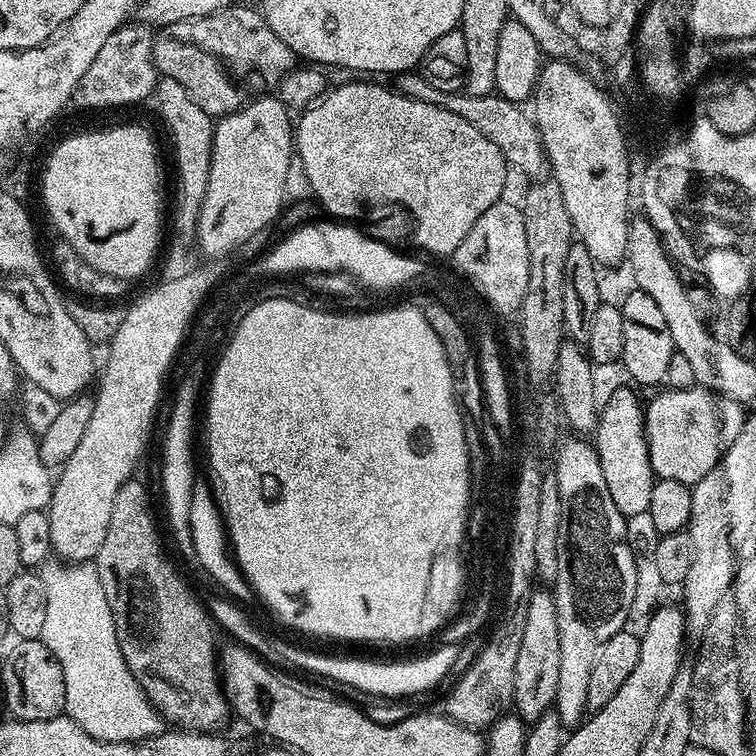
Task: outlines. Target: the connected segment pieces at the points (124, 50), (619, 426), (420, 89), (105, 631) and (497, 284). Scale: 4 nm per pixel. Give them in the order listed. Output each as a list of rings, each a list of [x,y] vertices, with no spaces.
[[[143,22],[129,23],[110,34],[106,46],[98,50],[94,62],[90,62],[86,74],[82,74],[72,95],[74,104],[80,108],[120,108],[123,104],[147,101],[158,79],[156,63],[152,60],[153,39],[153,29]]]
[[[616,392],[605,404],[603,401],[598,412],[594,439],[598,462],[602,462],[602,475],[606,478],[610,498],[614,498],[614,506],[618,506],[626,518],[648,511],[654,477],[644,433],[642,400],[640,404],[639,398],[632,392]]]
[[[416,70],[403,73],[399,80],[399,91],[403,92],[405,96],[414,98],[418,102],[430,102],[434,106],[450,110],[450,114],[458,114],[458,118],[466,118],[466,122],[470,122],[470,126],[474,126],[478,134],[486,134],[486,138],[490,138],[490,142],[498,146],[504,163],[508,165],[509,169],[516,171],[517,168],[518,171],[525,172],[528,176],[537,175],[536,177],[541,175],[540,171],[545,171],[546,157],[540,132],[536,129],[535,119],[529,113],[527,116],[520,104],[510,102],[499,94],[469,96],[464,90],[459,92],[434,90],[434,86],[430,86],[426,78],[422,78],[419,71]]]
[[[64,562],[59,566],[61,568],[56,568],[52,573],[47,573],[44,576],[44,585],[46,586],[46,622],[42,622],[40,639],[52,651],[54,658],[58,662],[58,666],[62,666],[62,678],[66,682],[65,713],[75,724],[82,726],[82,730],[86,730],[86,734],[90,734],[102,742],[110,742],[111,744],[138,744],[141,740],[151,740],[153,736],[160,735],[165,731],[165,721],[162,719],[160,711],[146,698],[142,686],[138,686],[138,682],[134,678],[130,666],[126,666],[126,658],[122,658],[122,650],[118,646],[118,638],[114,630],[114,614],[110,614],[110,602],[106,602],[106,594],[102,590],[102,582],[98,582],[98,574],[95,567],[88,562]]]
[[[502,198],[490,206],[456,247],[454,262],[457,273],[481,283],[485,302],[497,317],[519,313],[522,298],[526,298],[526,282],[530,282],[530,246],[526,246],[526,222],[521,205],[507,204],[507,199]]]

